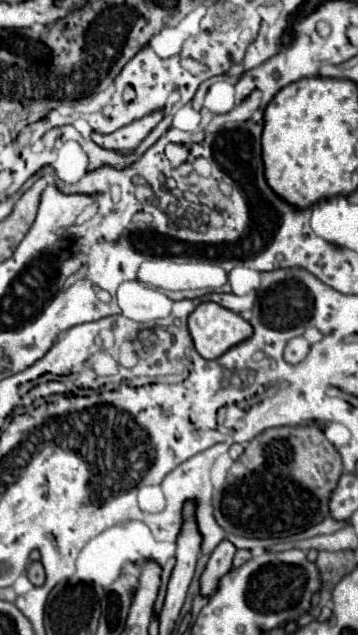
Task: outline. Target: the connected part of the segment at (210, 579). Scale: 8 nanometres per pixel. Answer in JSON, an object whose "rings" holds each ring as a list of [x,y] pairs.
{"rings":[[[222,541],[210,555],[210,561],[200,577],[200,595],[210,597],[216,593],[220,579],[232,569],[232,557],[236,547],[230,541]]]}

